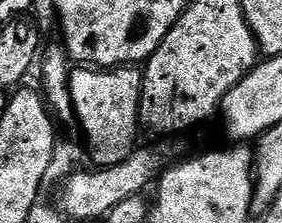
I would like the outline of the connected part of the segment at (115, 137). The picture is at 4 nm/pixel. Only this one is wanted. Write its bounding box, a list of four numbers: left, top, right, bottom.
[71,65,143,168]

